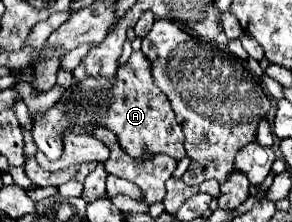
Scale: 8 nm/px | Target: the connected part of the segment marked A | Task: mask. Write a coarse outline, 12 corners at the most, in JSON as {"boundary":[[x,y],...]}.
{"boundary":[[143,52],[67,88],[31,118],[61,156],[63,132],[115,132],[135,158],[185,156],[183,130]]}

